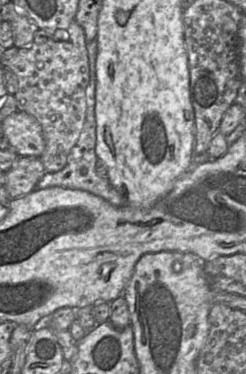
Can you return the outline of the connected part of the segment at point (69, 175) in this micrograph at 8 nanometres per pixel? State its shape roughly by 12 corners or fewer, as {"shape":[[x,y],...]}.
{"shape":[[96,39],[87,43],[90,81],[82,132],[67,164],[36,189],[87,191],[116,207],[124,196],[96,173]]}

